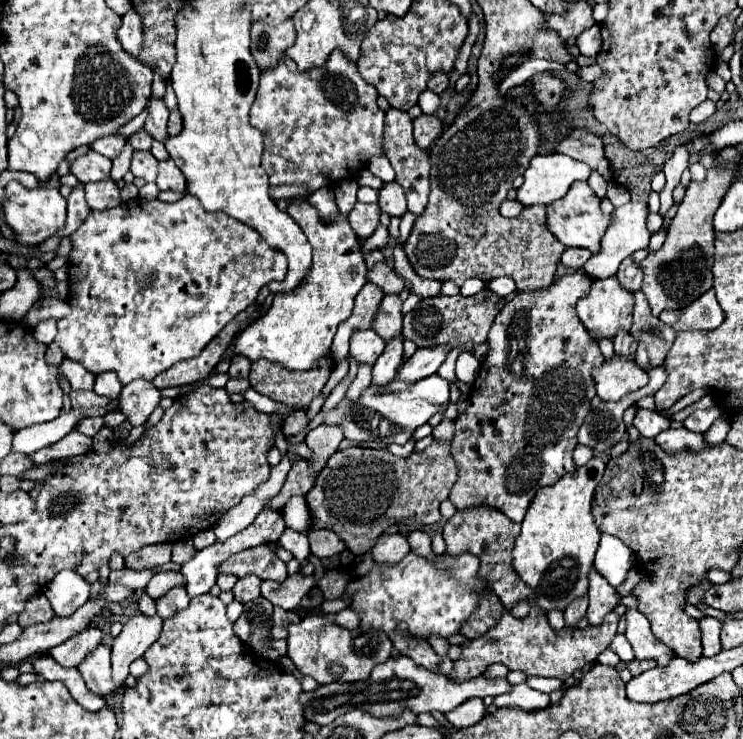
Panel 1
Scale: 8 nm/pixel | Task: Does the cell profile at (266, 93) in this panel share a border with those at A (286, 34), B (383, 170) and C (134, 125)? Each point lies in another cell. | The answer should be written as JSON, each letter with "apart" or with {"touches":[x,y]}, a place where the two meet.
{"A":{"touches":[276,65]},"B":{"touches":[373,156]},"C":"apart"}

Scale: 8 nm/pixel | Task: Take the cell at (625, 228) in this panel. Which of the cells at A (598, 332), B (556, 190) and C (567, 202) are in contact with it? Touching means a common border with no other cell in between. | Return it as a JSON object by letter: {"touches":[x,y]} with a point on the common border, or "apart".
{"A":{"touches":[605,278]},"B":"apart","C":{"touches":[602,236]}}

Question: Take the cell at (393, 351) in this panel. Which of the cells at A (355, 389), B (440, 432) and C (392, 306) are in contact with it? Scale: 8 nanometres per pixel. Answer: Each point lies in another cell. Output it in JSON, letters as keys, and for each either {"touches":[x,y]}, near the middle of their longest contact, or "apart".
{"A":{"touches":[372,375]},"B":"apart","C":{"touches":[393,338]}}

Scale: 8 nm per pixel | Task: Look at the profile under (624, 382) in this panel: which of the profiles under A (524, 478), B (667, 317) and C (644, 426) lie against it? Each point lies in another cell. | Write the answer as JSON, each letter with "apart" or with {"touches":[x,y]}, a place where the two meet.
{"A":{"touches":[593,378]},"B":"apart","C":"apart"}

